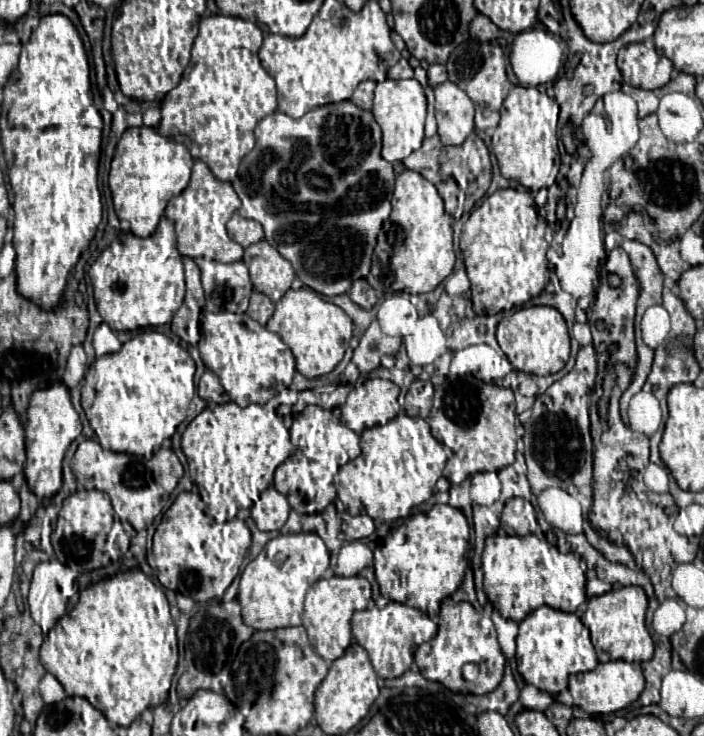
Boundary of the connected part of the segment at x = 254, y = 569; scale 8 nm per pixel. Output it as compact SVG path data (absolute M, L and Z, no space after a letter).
M286 533L270 539L240 577L238 603L242 605L244 623L254 629L300 625L304 595L312 583L324 577L328 561L328 549L316 533Z

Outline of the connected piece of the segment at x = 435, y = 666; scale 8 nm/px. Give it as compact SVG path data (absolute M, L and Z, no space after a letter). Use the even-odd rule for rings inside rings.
M470 603L442 605L438 617L438 635L432 641L422 643L414 653L420 673L430 681L442 683L454 693L486 695L494 691L502 681L506 659L500 651L492 619L478 613Z

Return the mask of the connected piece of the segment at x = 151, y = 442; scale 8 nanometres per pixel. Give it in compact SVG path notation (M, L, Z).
M148 329L126 341L118 353L96 357L82 383L82 409L98 437L98 443L104 449L149 460L154 451L160 449L162 441L172 437L176 427L186 419L186 411L194 393L194 361L188 351L164 333Z

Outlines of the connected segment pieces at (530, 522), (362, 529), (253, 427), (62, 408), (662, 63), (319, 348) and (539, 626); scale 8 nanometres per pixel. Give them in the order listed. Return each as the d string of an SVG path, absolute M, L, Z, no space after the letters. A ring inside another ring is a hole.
M510 499L502 511L502 525L508 535L530 535L538 527L534 507L526 499Z
M368 515L350 517L344 523L344 537L346 537L346 541L364 539L364 537L370 537L372 533L374 533L374 521Z
M230 401L224 405L208 403L206 409L188 423L186 431L182 433L182 451L188 459L192 481L198 487L206 489L208 493L212 511L208 515L218 521L226 521L228 517L234 517L238 509L250 507L258 499L258 495L272 485L276 467L294 453L294 445L290 443L290 435L288 429L284 427L283 417L276 412L276 409L271 408L269 403L250 404L242 409Z
M54 383L44 391L34 391L30 399L30 407L26 413L26 429L24 429L24 443L26 443L26 483L34 487L34 495L46 503L50 495L56 495L62 487L62 459L68 445L82 433L82 425L78 413L72 407L70 393L64 383Z
M644 42L630 43L630 45L626 45L618 53L618 69L622 71L624 81L630 83L632 87L640 87L640 89L660 89L660 87L664 87L670 81L672 63L662 53L658 53L655 47L648 47Z
M302 287L298 291L290 289L278 303L276 303L276 311L270 317L270 321L266 323L266 327L274 333L278 333L282 337L282 341L290 347L290 351L294 353L296 359L296 371L302 373L308 379L320 377L320 375L328 375L344 357L344 351L348 349L348 343L352 339L352 319L334 303L326 301L324 297L320 297L316 291L310 291L308 287Z
M546 605L520 621L520 633L516 637L516 661L524 681L542 691L548 691L550 695L564 691L572 673L592 671L598 665L590 633L582 625L580 617L576 613L564 613Z

